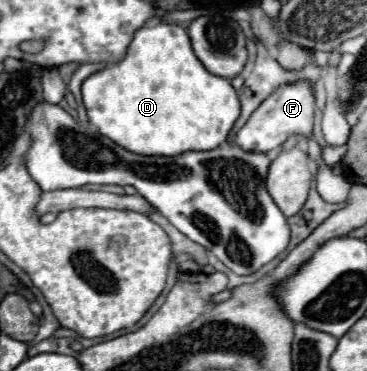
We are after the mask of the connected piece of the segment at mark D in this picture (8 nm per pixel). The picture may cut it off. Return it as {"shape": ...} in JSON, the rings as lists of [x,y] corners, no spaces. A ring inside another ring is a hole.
{"shape":[[[177,24],[143,26],[125,58],[83,82],[89,122],[103,136],[143,156],[179,156],[223,144],[239,118],[239,98],[231,82],[213,76],[193,54],[185,28]]]}

